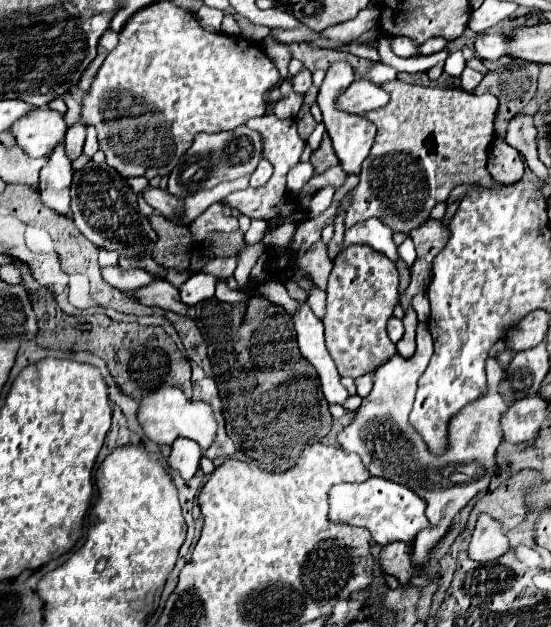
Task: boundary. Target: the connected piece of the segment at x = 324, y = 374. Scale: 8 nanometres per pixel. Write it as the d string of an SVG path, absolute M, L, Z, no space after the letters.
M303 301L299 305L299 311L293 315L293 323L295 323L301 355L317 369L325 399L329 403L341 405L349 397L349 393L341 385L341 381L339 381L341 377L337 373L337 367L327 353L325 339L323 339L323 323L317 321L317 317L309 309L307 301Z

